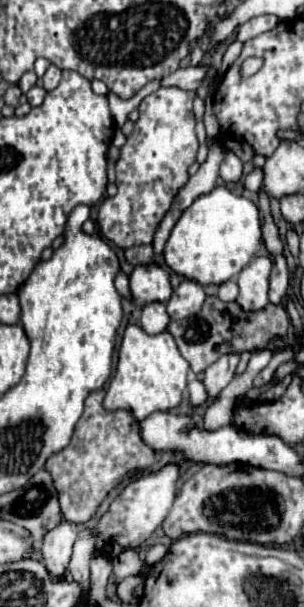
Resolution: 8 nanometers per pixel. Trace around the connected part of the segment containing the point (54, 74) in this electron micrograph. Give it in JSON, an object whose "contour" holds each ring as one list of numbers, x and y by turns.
{"contour":[[51,64,51,66,47,68,45,76,43,76,43,88,45,88,45,90,53,90,53,88,57,88,59,82,61,82,61,70]]}

